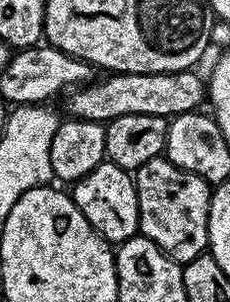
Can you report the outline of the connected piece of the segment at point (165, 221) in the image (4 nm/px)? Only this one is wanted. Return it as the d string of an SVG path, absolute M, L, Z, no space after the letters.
M163 155L149 159L149 163L134 170L133 176L139 208L139 233L153 243L157 243L162 253L167 257L172 257L174 261L186 263L195 257L200 257L208 248L207 224L209 223L212 186L208 185L205 179L177 167Z

